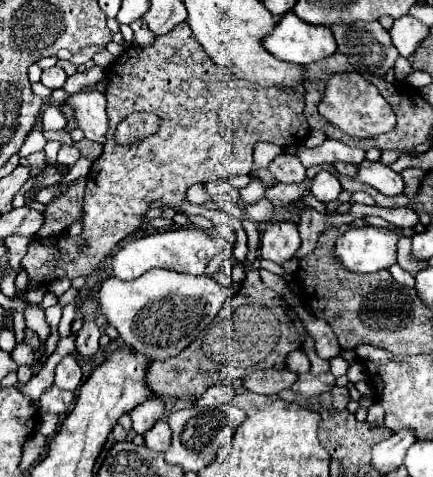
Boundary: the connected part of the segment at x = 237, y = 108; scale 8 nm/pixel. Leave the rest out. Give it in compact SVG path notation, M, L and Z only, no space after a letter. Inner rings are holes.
M180 23L170 33L156 37L148 49L130 45L120 59L112 61L106 79L104 95L108 101L110 129L106 133L104 153L94 161L86 177L84 195L84 233L80 237L88 239L88 247L80 251L80 237L66 233L32 241L22 259L32 281L52 283L60 277L76 279L92 273L92 269L112 253L114 245L144 223L144 213L152 201L162 201L166 207L180 205L188 215L204 215L228 241L236 241L236 219L224 211L210 211L186 203L186 189L194 183L234 179L250 173L252 151L258 141L290 147L302 143L308 135L302 95L274 87L264 89L230 75L228 69L220 69L204 53L188 23ZM138 111L160 117L158 133L132 145L118 145L114 141L118 123Z

